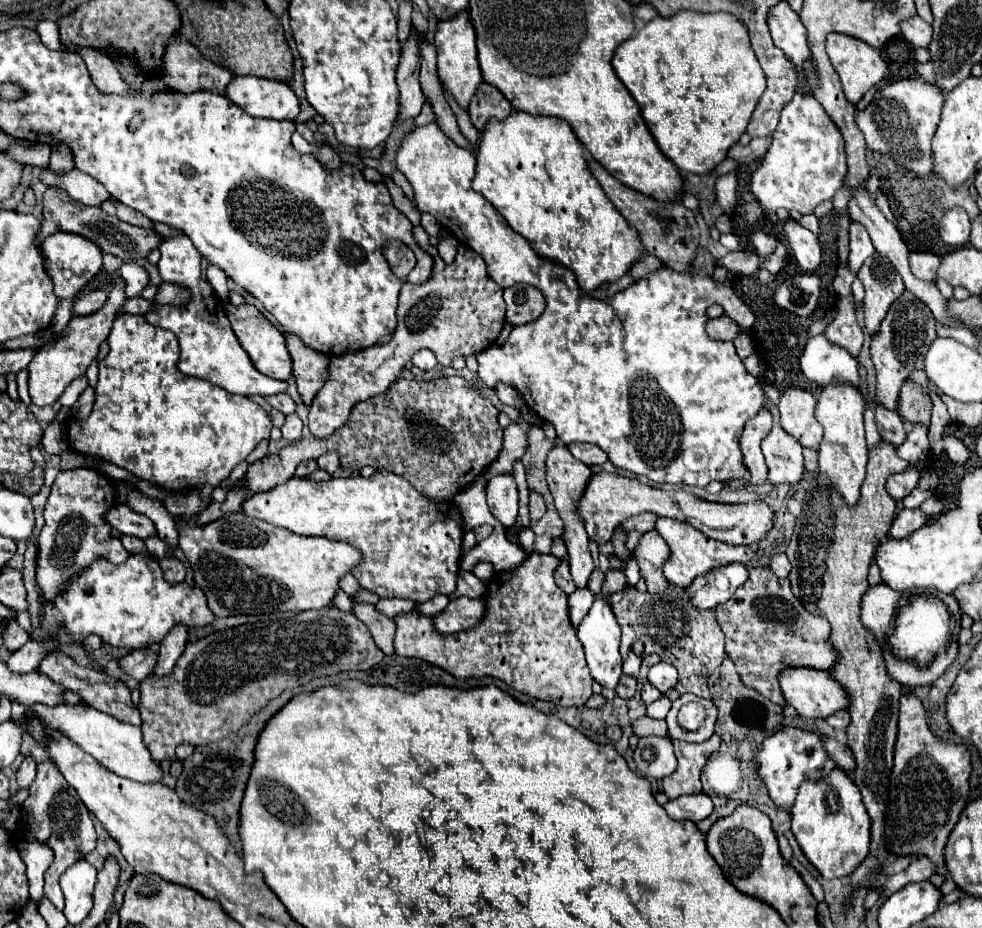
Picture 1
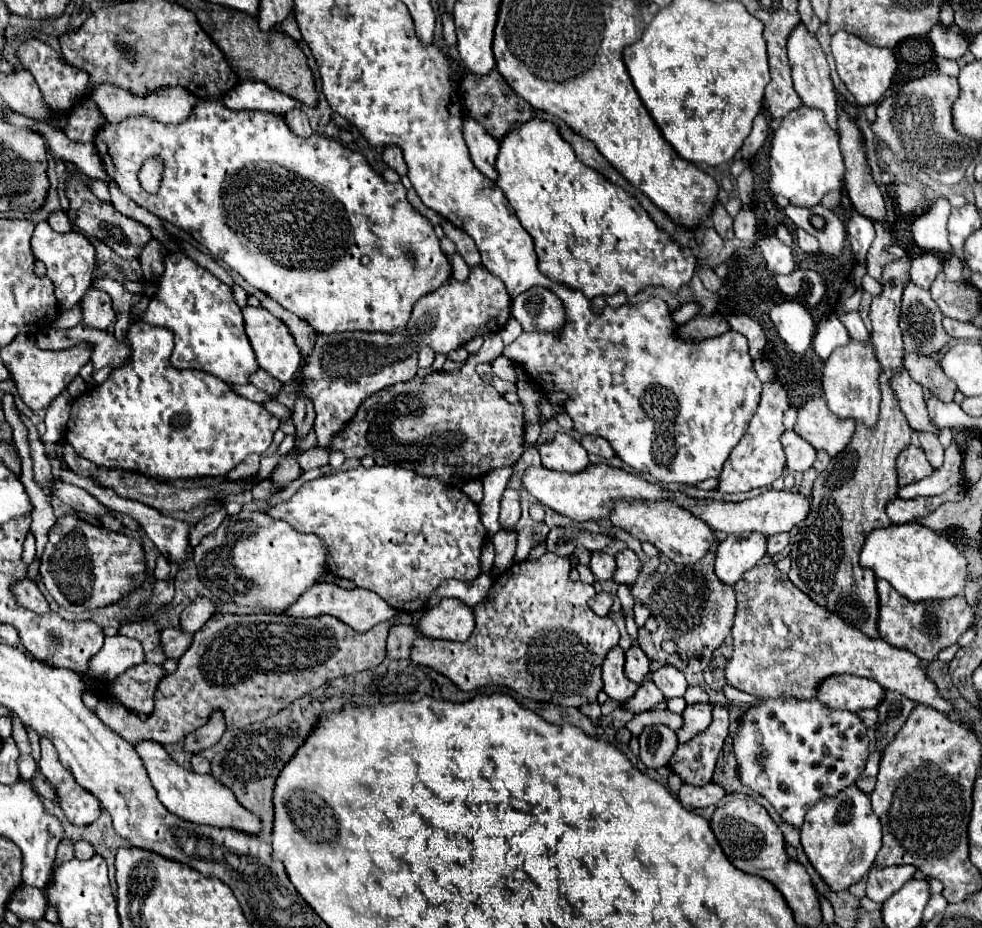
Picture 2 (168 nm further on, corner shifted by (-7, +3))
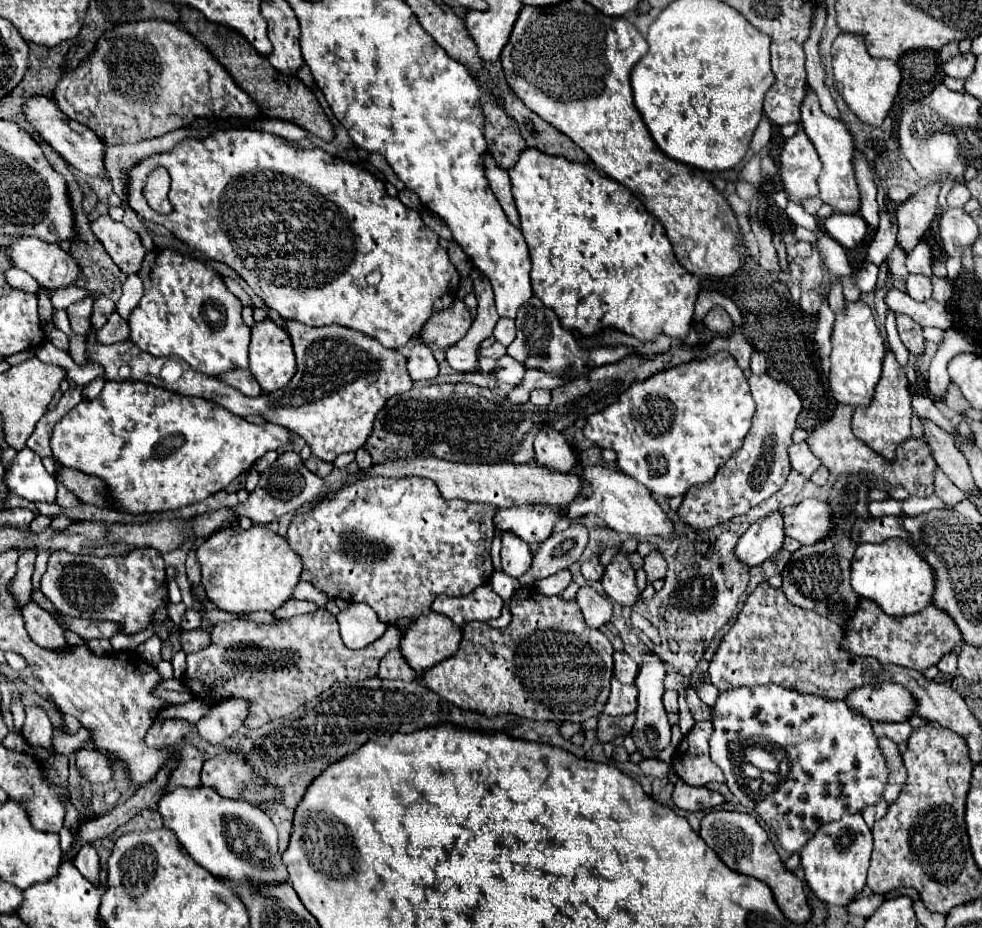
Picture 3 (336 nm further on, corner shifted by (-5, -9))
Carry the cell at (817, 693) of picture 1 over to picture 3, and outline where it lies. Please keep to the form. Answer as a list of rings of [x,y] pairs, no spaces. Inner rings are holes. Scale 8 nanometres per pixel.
[[[897,683],[865,685],[865,689],[853,689],[845,697],[849,709],[857,709],[869,721],[907,721],[913,713],[913,697]]]

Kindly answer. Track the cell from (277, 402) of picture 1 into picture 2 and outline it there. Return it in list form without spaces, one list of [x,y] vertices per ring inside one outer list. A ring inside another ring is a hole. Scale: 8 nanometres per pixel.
[[[257,369],[257,371],[249,377],[249,383],[255,385],[255,387],[259,387],[259,389],[263,389],[263,391],[269,393],[271,397],[277,397],[277,395],[281,393],[281,383],[275,381],[275,379],[273,379],[267,371],[263,371],[263,369]]]

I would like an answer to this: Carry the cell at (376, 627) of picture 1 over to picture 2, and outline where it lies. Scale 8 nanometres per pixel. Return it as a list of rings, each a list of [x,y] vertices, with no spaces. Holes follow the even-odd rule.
[[[395,625],[395,629],[391,629],[391,633],[387,637],[387,657],[391,657],[391,659],[409,659],[415,637],[417,637],[415,627]]]

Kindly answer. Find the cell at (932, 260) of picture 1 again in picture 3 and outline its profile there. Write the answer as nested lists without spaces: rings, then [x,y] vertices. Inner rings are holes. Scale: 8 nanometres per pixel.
[[[909,275],[907,277],[907,293],[913,299],[917,299],[917,301],[931,299],[931,291],[933,291],[933,283],[929,277],[925,277],[925,275]]]

